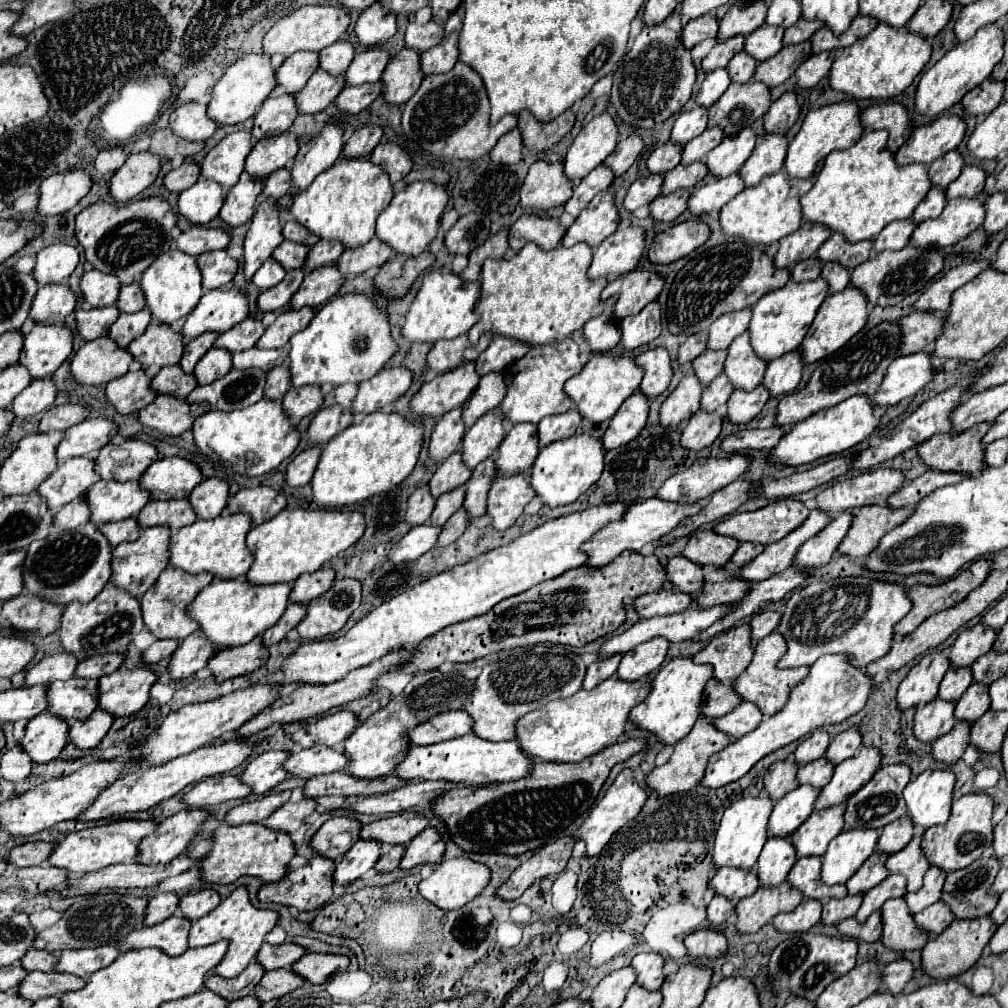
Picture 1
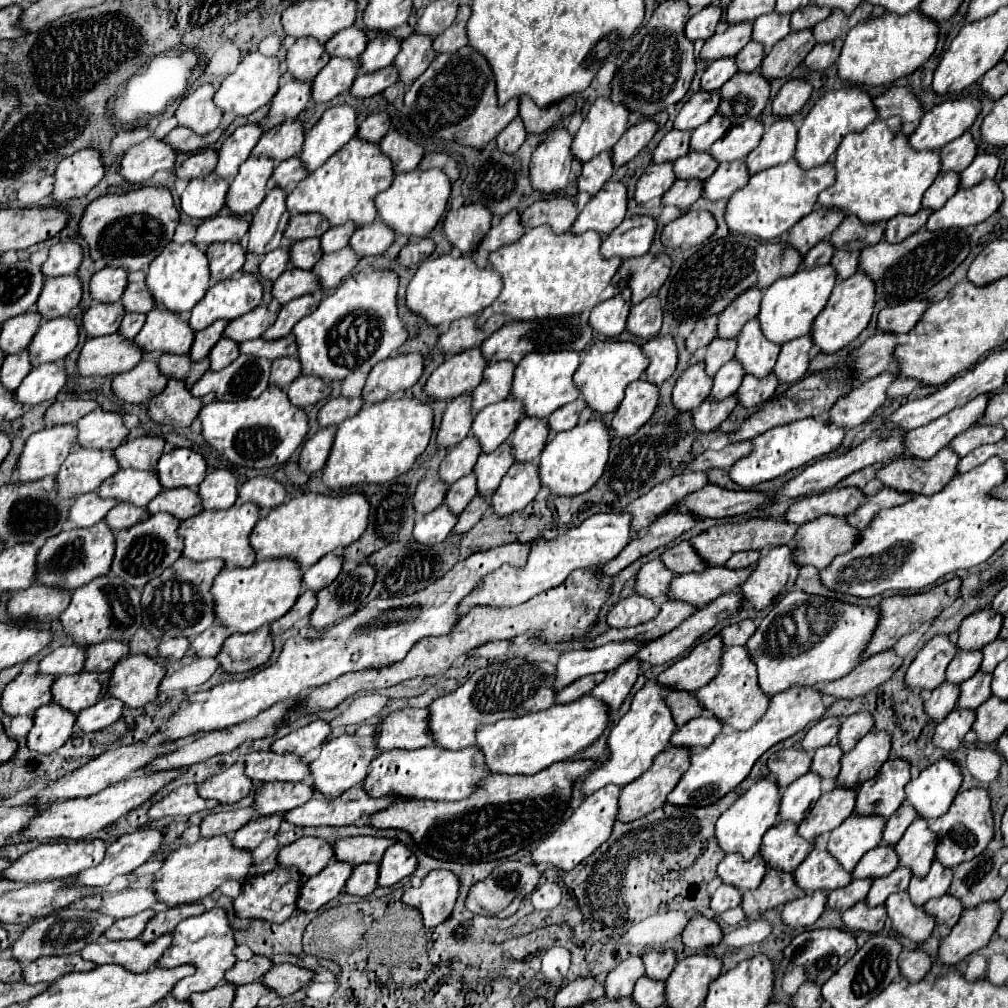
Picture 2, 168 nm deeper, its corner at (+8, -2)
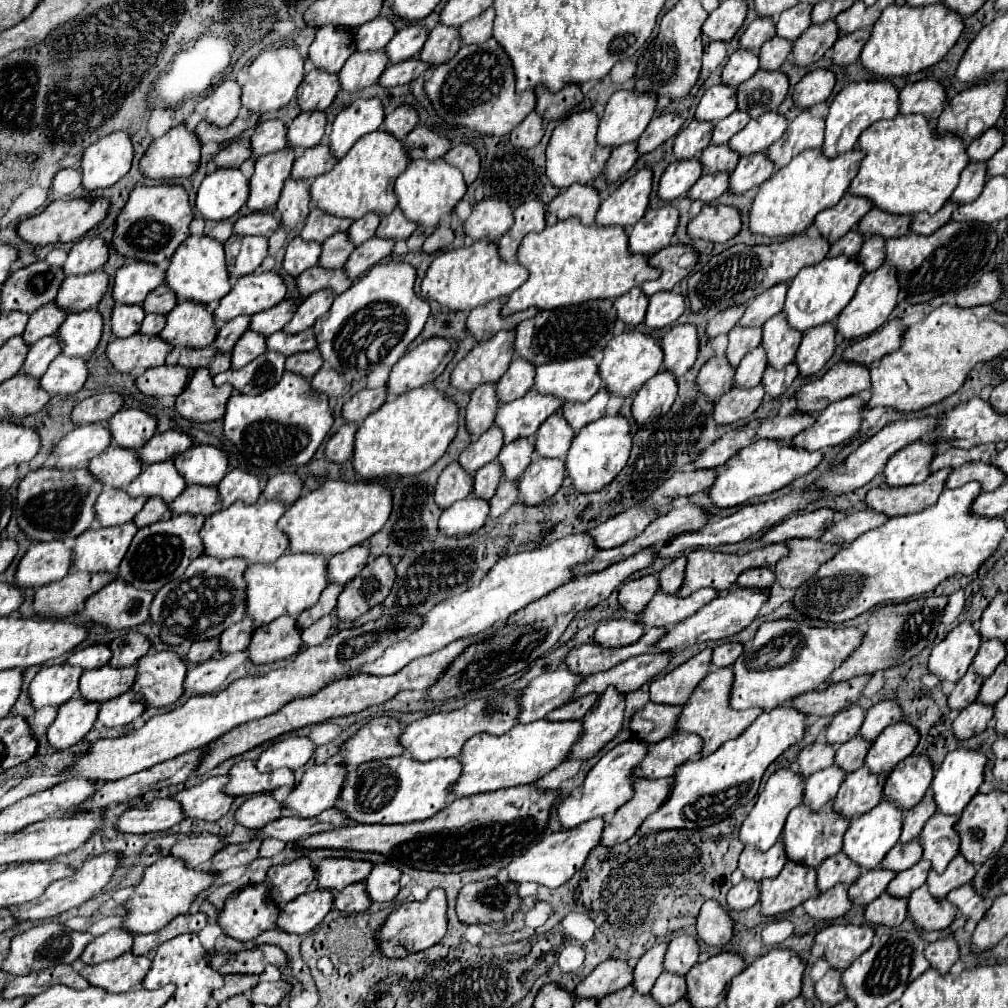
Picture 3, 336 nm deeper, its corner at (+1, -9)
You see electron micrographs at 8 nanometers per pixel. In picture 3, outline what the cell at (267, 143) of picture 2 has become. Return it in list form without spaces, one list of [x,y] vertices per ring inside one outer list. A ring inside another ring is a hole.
[[[301,112],[293,124],[289,126],[289,142],[287,146],[291,148],[309,148],[309,146],[317,146],[323,138],[327,126],[327,116],[325,112]]]

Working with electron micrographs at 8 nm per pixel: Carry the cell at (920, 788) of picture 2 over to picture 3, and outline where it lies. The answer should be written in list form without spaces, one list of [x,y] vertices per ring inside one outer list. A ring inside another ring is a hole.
[[[967,748],[949,752],[931,782],[937,810],[943,814],[961,814],[983,784],[985,766],[987,756],[981,752]]]

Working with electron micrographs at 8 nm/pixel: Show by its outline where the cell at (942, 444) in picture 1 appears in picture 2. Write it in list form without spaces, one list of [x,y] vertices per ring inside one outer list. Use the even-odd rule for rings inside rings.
[[[952,447],[940,449],[932,459],[898,457],[890,465],[882,467],[876,477],[886,487],[898,491],[912,491],[920,495],[932,495],[944,489],[956,475],[960,457]]]

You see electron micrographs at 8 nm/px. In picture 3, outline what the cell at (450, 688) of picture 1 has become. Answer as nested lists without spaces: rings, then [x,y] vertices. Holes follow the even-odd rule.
[[[335,762],[311,766],[287,796],[283,808],[299,818],[313,818],[331,808],[335,796],[339,796],[339,784],[343,784],[345,772],[347,768]]]

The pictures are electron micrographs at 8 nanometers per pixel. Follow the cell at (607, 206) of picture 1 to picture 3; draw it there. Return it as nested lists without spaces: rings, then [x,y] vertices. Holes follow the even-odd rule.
[[[641,168],[637,174],[627,178],[609,198],[601,202],[597,212],[597,224],[613,226],[621,224],[631,228],[645,214],[653,188],[653,170]]]

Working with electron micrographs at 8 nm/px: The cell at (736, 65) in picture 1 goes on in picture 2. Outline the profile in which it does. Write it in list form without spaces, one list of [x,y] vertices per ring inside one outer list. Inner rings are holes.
[[[750,41],[750,43],[734,57],[734,61],[736,61],[736,67],[738,67],[740,73],[752,73],[752,71],[756,71],[756,67],[762,63],[764,55],[766,55],[764,47],[762,47],[760,43]]]

